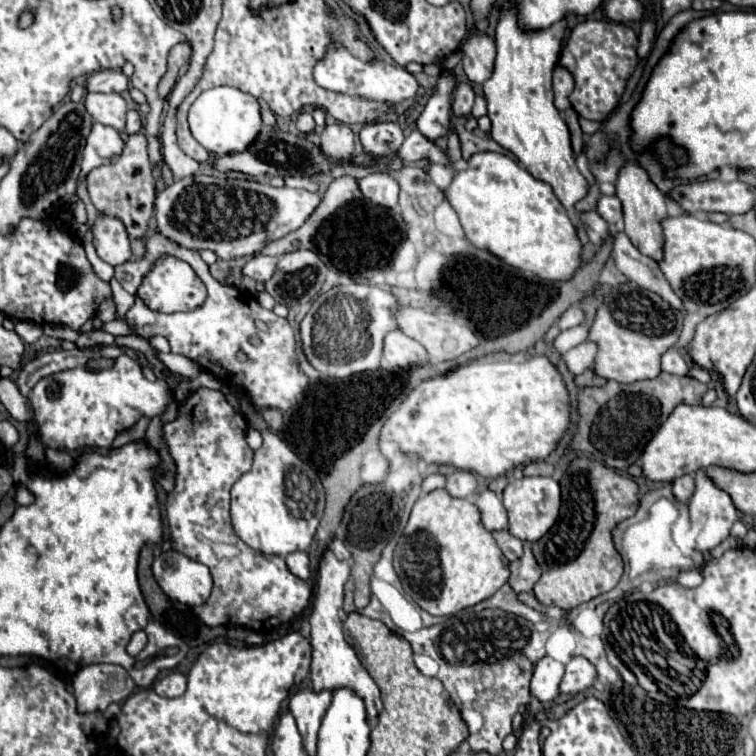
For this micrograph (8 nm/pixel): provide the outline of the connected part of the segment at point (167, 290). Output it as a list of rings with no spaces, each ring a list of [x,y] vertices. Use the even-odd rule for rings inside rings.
[[[164,255],[162,259],[158,259],[152,265],[152,269],[142,279],[136,295],[144,301],[144,305],[148,309],[154,309],[154,311],[160,311],[160,313],[192,311],[192,309],[200,307],[206,301],[206,297],[208,297],[206,287],[198,279],[198,275],[194,273],[194,269],[186,261],[182,261],[182,259],[174,257],[174,255]]]

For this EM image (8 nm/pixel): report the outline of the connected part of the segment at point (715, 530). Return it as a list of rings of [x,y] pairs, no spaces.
[[[704,471],[696,473],[696,491],[688,503],[690,521],[700,525],[700,533],[696,537],[696,549],[706,553],[720,545],[728,535],[730,527],[738,519],[738,511],[722,489],[718,489]]]

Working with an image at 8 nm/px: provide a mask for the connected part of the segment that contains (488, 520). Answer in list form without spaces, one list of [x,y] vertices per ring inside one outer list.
[[[482,491],[476,507],[482,513],[482,523],[488,531],[504,531],[508,529],[508,513],[502,505],[502,501],[498,499],[496,493],[492,491]]]

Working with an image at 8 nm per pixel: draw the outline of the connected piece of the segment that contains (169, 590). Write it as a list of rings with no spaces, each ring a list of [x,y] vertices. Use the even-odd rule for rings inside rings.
[[[160,553],[152,565],[162,591],[184,605],[202,605],[212,591],[212,577],[206,565],[178,553]]]

